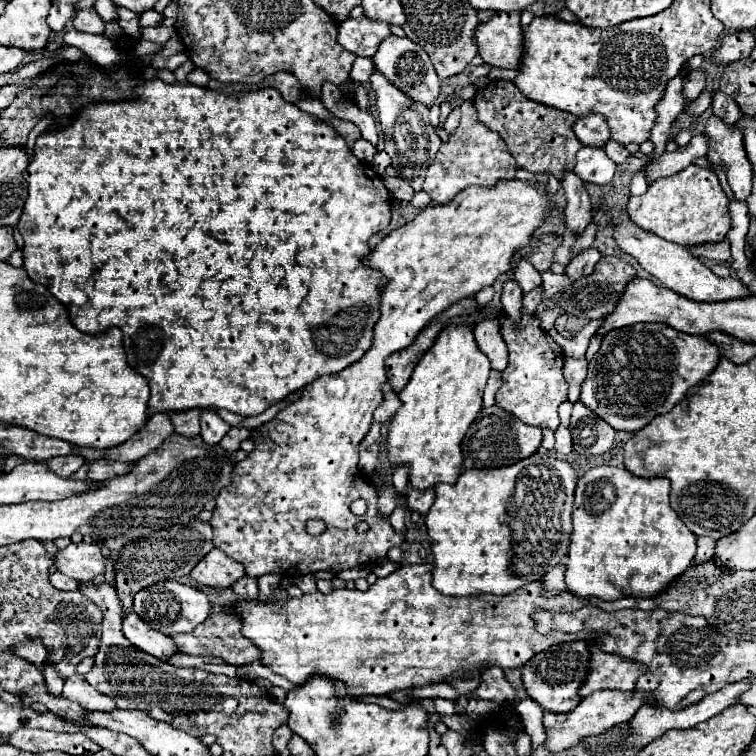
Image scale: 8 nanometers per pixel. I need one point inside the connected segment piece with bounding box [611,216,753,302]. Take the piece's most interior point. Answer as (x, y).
(674, 266)

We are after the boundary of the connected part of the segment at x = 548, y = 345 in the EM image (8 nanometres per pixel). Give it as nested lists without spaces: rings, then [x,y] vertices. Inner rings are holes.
[[[503,312],[497,316],[501,318],[501,334],[509,348],[509,366],[503,370],[503,386],[497,392],[497,404],[529,426],[555,430],[559,426],[557,408],[567,400],[569,388],[561,372],[563,350],[559,350],[555,340],[539,328],[539,320],[535,316],[523,314],[519,328],[513,328],[511,320]]]

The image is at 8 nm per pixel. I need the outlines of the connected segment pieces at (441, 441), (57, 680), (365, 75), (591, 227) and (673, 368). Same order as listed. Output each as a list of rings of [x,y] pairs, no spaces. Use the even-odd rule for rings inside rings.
[[[469,324],[443,328],[435,344],[415,366],[411,380],[399,392],[403,406],[389,424],[387,450],[391,468],[409,464],[409,482],[419,488],[433,488],[439,482],[453,484],[461,472],[461,440],[481,410],[481,396],[491,372],[489,358],[479,350]]]
[[[47,666],[47,668],[43,670],[43,674],[45,674],[45,682],[47,682],[49,692],[51,692],[53,696],[59,696],[65,680],[63,680],[63,678],[61,678],[61,676],[59,676],[55,670],[51,670],[51,666]]]
[[[357,58],[353,64],[353,70],[351,70],[351,78],[365,84],[365,82],[369,82],[373,72],[375,72],[375,64],[371,58]]]
[[[593,221],[587,226],[585,231],[577,238],[571,252],[572,252],[572,259],[579,253],[581,250],[585,248],[591,247],[592,243],[594,242],[594,237],[598,230],[598,225],[595,224]]]
[[[633,324],[617,328],[603,336],[599,352],[593,356],[593,362],[589,362],[589,374],[581,386],[579,400],[615,430],[637,432],[655,416],[669,412],[677,402],[681,402],[691,386],[703,382],[715,370],[719,360],[719,346],[711,346],[705,336],[689,336],[665,324]]]

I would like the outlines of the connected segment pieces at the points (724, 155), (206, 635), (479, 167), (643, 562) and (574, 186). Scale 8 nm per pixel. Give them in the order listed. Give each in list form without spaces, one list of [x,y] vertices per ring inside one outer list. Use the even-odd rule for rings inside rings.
[[[709,116],[705,134],[709,136],[709,152],[707,158],[713,166],[723,168],[727,174],[727,182],[737,200],[747,200],[751,194],[751,162],[745,154],[743,134],[737,126],[725,124],[719,116]]]
[[[211,612],[207,616],[207,620],[197,626],[191,634],[175,634],[171,636],[177,644],[177,648],[185,654],[191,654],[191,656],[217,656],[217,658],[223,658],[227,664],[233,664],[233,666],[243,666],[243,664],[251,664],[251,662],[257,662],[259,660],[259,654],[261,650],[257,646],[251,644],[249,638],[245,638],[241,634],[241,618],[237,614],[223,614],[223,612]]]
[[[465,100],[461,104],[461,112],[463,114],[459,126],[453,134],[449,134],[449,140],[441,144],[437,158],[429,166],[423,182],[423,190],[437,204],[449,204],[455,198],[455,194],[467,186],[493,186],[499,178],[515,178],[517,164],[503,138],[491,128],[483,126],[483,122],[479,122],[475,114],[475,104],[471,100]]]
[[[595,466],[579,478],[575,488],[573,532],[565,572],[567,590],[573,594],[581,598],[597,596],[601,600],[617,600],[621,596],[649,598],[687,570],[693,562],[695,550],[695,536],[671,510],[667,478],[639,478],[617,466]]]
[[[567,170],[559,182],[567,196],[565,222],[573,232],[581,234],[583,228],[591,222],[591,200],[585,190],[585,182],[573,170]]]

